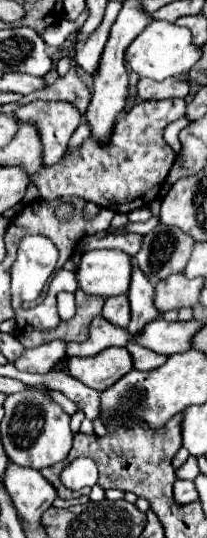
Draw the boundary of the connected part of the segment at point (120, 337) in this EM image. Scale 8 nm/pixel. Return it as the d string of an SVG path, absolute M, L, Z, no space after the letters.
M96 317L90 325L90 337L82 343L68 343L68 355L74 357L90 357L108 347L124 347L130 341L126 329L112 325L104 317Z

